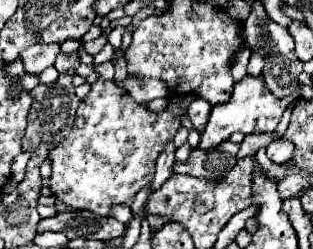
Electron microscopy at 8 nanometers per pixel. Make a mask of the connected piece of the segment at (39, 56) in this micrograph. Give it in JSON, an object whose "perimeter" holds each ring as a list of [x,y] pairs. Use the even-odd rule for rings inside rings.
{"perimeter":[[[35,44],[25,48],[25,52],[21,52],[21,60],[25,66],[27,74],[41,74],[47,66],[55,64],[55,58],[59,54],[59,44]]]}

